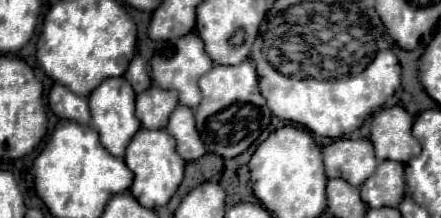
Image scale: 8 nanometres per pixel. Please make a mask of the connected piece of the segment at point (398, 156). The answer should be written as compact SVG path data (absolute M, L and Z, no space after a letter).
M382 108L372 116L370 142L374 144L376 158L408 162L418 148L418 140L412 136L414 118L402 108Z

